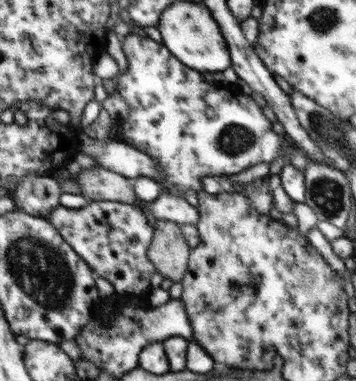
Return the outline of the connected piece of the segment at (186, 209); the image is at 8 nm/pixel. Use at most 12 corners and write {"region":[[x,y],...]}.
{"region":[[175,194],[134,205],[154,218],[197,225],[199,210]]}

